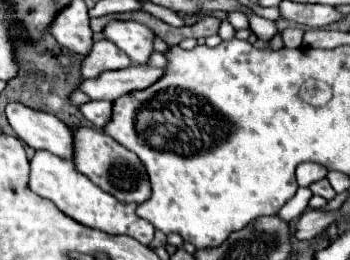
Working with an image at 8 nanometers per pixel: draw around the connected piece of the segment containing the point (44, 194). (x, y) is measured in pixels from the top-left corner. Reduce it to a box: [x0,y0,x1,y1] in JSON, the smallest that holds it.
[29,150,155,244]

